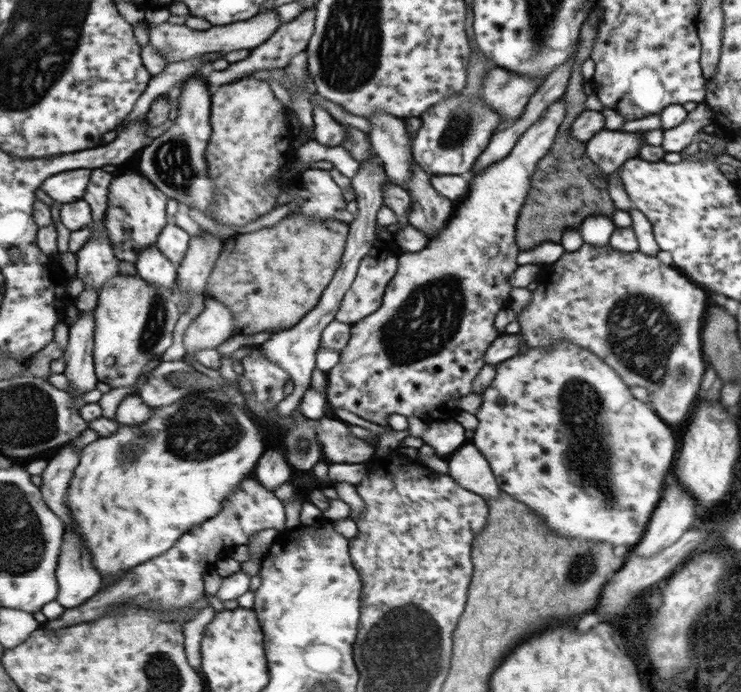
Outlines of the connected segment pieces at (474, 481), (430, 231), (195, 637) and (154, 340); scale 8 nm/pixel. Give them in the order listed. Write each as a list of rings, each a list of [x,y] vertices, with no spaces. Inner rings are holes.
[[[467,441],[452,456],[446,458],[448,472],[460,485],[482,496],[485,500],[496,500],[500,496],[500,485],[489,462],[478,448]]]
[[[414,160],[410,175],[413,178],[406,185],[400,185],[412,195],[412,210],[408,212],[406,222],[426,233],[430,242],[446,228],[456,204],[434,190],[431,175],[419,168]]]
[[[208,604],[202,607],[190,622],[183,625],[187,660],[191,663],[192,668],[201,666],[201,641],[204,637],[204,629],[207,629],[208,623],[214,619],[216,613],[216,610]]]
[[[116,276],[107,288],[102,292],[98,305],[96,307],[96,317],[98,317],[98,326],[96,326],[96,370],[99,379],[110,385],[113,389],[132,386],[142,368],[156,356],[164,354],[166,348],[172,344],[172,330],[178,320],[178,306],[172,302],[172,290],[160,289],[159,286],[148,284],[143,277],[138,276]]]

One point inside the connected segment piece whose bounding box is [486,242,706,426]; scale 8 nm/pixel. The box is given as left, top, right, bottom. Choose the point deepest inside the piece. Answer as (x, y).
(627, 308)

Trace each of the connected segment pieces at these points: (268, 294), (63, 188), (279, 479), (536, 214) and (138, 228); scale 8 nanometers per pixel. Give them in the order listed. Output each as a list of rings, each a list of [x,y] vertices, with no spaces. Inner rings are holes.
[[[299,214],[286,216],[272,228],[264,228],[250,234],[239,234],[224,242],[222,254],[208,280],[207,297],[226,303],[234,313],[232,335],[252,336],[264,331],[274,334],[292,328],[303,316],[318,306],[328,284],[342,266],[350,234],[349,224],[335,219],[318,221]]]
[[[92,169],[68,171],[52,176],[43,185],[43,190],[57,202],[73,203],[85,199],[92,178]]]
[[[269,440],[268,452],[264,452],[256,467],[255,479],[266,486],[272,492],[284,485],[290,478],[290,466],[286,464],[280,448],[272,448],[272,440]]]
[[[565,129],[559,131],[548,155],[538,164],[531,180],[530,194],[523,204],[515,238],[519,250],[530,250],[542,242],[560,244],[568,228],[580,228],[590,216],[612,217],[616,200],[612,200],[612,176],[605,173],[588,156],[587,144],[566,137]]]
[[[123,168],[112,184],[109,203],[106,218],[112,245],[124,262],[136,264],[140,251],[154,247],[166,227],[166,196],[142,174]]]

